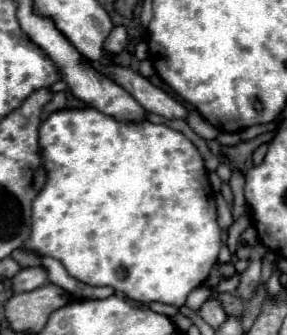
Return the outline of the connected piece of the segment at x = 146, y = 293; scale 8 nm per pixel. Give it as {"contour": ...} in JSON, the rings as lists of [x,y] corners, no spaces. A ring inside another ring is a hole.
{"contour":[[[63,109],[63,111],[51,113],[49,119],[45,123],[41,123],[39,147],[41,147],[43,165],[47,169],[47,183],[45,183],[41,195],[37,195],[37,199],[33,201],[31,237],[25,243],[27,249],[59,259],[63,263],[63,267],[67,269],[67,273],[71,277],[75,277],[77,281],[83,281],[83,283],[95,285],[95,287],[109,285],[109,287],[121,291],[131,301],[139,301],[139,303],[161,301],[161,303],[181,307],[185,303],[187,295],[209,277],[209,271],[215,265],[219,249],[221,249],[221,229],[219,229],[217,217],[215,217],[215,199],[213,199],[215,195],[213,195],[211,185],[209,185],[209,207],[207,207],[207,169],[203,165],[203,157],[199,155],[195,145],[183,133],[173,131],[165,125],[149,123],[145,119],[133,121],[133,123],[119,121],[119,119],[109,117],[97,109]],[[117,267],[127,267],[129,275],[125,279],[119,279]]]}

